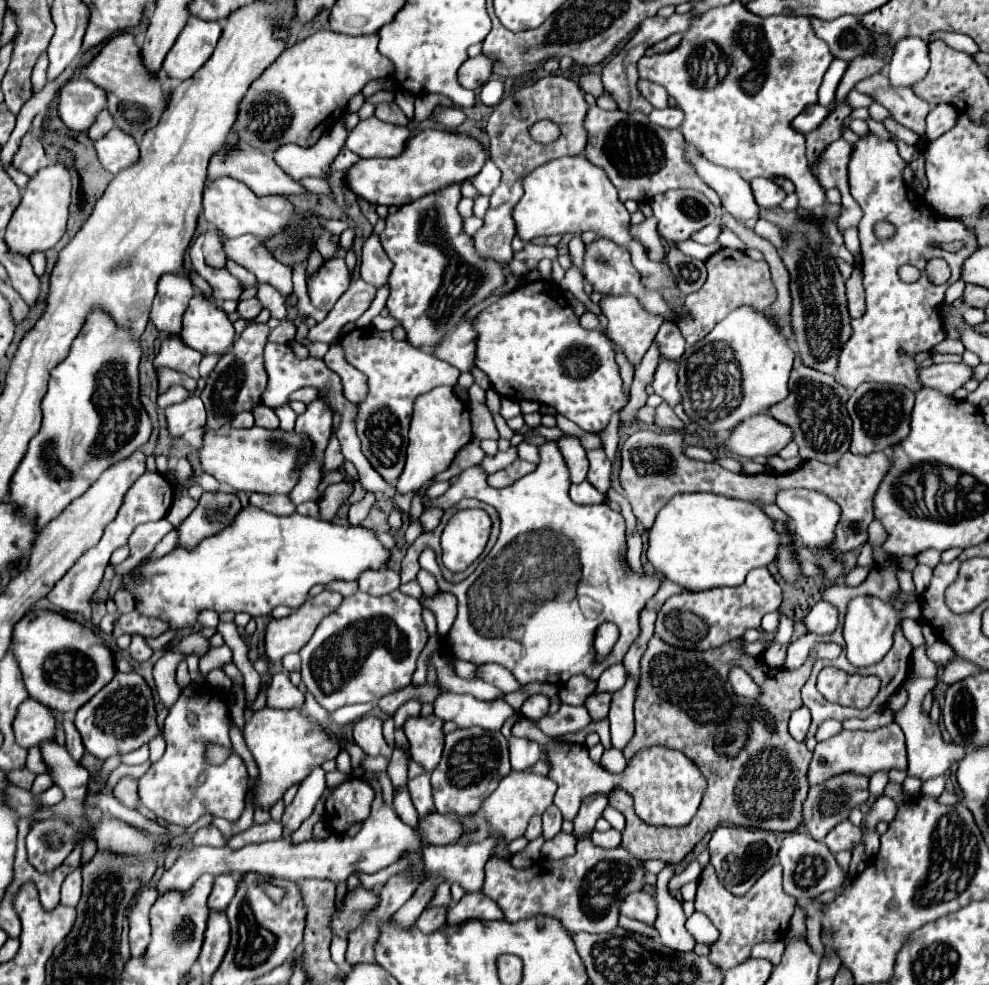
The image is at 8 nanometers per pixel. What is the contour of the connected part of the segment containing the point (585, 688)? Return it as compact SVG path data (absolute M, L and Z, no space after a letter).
M579 674L579 676L575 676L575 678L569 678L569 680L563 684L559 696L561 696L561 700L563 700L565 704L583 706L585 698L587 698L589 694L593 694L593 690L595 690L595 680L583 678L583 676Z

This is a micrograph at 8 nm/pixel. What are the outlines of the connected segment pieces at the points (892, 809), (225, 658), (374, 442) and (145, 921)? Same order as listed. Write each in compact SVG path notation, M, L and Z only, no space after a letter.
M883 794L883 796L879 796L879 798L873 802L873 806L871 806L871 816L869 816L867 824L869 824L871 828L875 828L877 820L885 820L885 822L889 823L895 818L895 814L897 814L895 802Z
M229 646L221 648L211 648L204 657L199 660L199 671L203 676L214 669L220 669L223 665L231 662L231 650Z
M373 326L357 328L341 336L339 344L345 350L345 360L361 370L369 380L369 396L359 404L357 416L357 434L363 442L363 454L389 484L395 484L405 466L407 430L415 398L437 386L455 386L460 371L443 360L437 360L429 352L411 346L409 342L393 340L391 332L381 332Z
M145 884L141 888L139 900L135 908L129 912L129 946L133 956L143 956L147 944L151 940L151 924L149 924L149 910L157 898L157 888Z

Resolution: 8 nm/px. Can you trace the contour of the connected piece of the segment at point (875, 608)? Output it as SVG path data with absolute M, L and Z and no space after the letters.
M859 596L853 598L849 602L847 614L845 614L845 622L843 622L843 638L845 638L845 652L847 652L847 660L857 666L857 668L865 668L871 666L875 662L879 662L893 646L893 634L895 628L905 620L905 618L913 618L919 620L921 616L921 606L919 602L913 602L909 606L905 606L905 610L895 610L889 602L883 602L881 598L875 596Z

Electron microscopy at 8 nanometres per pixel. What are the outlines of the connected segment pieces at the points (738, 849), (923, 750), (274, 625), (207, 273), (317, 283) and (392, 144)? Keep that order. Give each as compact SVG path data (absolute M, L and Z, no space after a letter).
M719 826L709 840L711 864L717 872L719 882L733 894L743 896L751 890L751 886L759 880L763 872L767 872L777 858L777 838L769 830L761 828L743 828L743 826Z
M936 677L929 678L929 680L923 680L923 678L911 678L911 680L907 680L905 688L909 692L909 702L905 704L903 710L899 710L895 714L895 722L901 726L901 730L903 730L903 734L907 738L907 758L909 758L907 776L915 776L921 782L925 782L929 778L935 778L935 776L941 776L953 762L957 762L959 758L963 758L963 754L967 752L965 746L945 742L943 736L941 736L941 730L929 720L929 716L925 716L921 712L921 702L923 702L925 694L929 690L933 690L938 682L939 680Z
M323 590L321 594L307 598L299 610L293 610L287 618L271 620L265 632L265 652L271 662L281 660L289 652L299 652L309 640L319 622L337 610L343 596Z
M201 235L189 248L189 256L191 256L195 272L211 284L215 300L239 300L239 296L243 292L243 284L235 276L231 276L225 268L217 270L217 268L211 268L205 264L202 252L203 242L204 236Z
M325 260L323 266L307 278L307 292L311 304L321 310L331 310L331 306L341 298L341 294L351 284L351 274L345 266L345 260Z
M379 118L359 122L347 136L347 148L361 158L395 158L405 150L411 130L407 126L391 126Z

